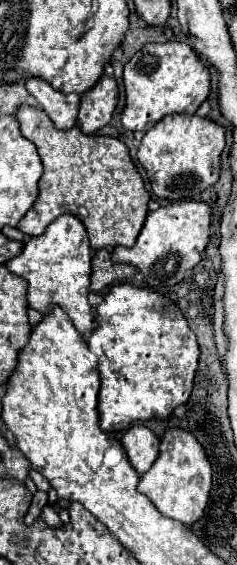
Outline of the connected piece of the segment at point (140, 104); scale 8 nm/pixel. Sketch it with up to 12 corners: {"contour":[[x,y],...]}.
{"contour":[[147,43],[125,65],[121,123],[195,113],[209,69],[187,43]]}

